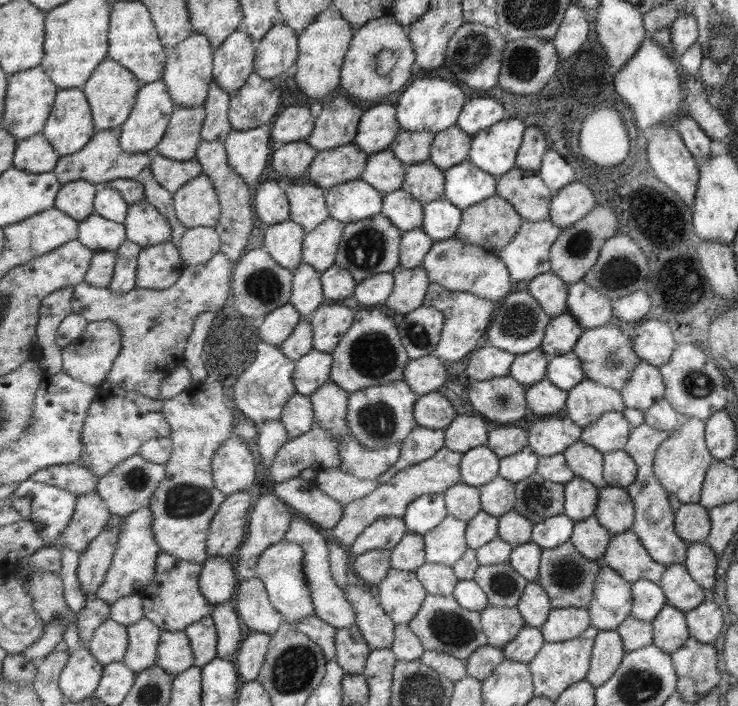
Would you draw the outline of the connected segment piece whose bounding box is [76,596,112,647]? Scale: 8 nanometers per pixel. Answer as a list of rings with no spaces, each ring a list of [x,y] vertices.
[[[90,597],[88,605],[77,613],[77,624],[80,627],[81,646],[87,647],[97,629],[110,618],[112,605],[100,598]]]

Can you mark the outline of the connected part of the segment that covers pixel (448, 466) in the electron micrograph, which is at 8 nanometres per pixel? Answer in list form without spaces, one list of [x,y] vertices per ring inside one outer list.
[[[444,447],[428,461],[400,470],[395,476],[391,477],[390,481],[379,485],[377,490],[374,490],[371,494],[350,502],[344,508],[344,518],[340,520],[339,525],[332,529],[332,533],[336,535],[337,540],[342,545],[350,548],[361,536],[361,533],[376,520],[387,516],[404,517],[408,506],[420,496],[444,493],[448,488],[462,482],[460,468],[464,455],[460,451],[453,451]]]

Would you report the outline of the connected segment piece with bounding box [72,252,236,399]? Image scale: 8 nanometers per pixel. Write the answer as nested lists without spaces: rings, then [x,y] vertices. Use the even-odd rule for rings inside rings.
[[[219,252],[205,264],[185,266],[180,280],[165,290],[137,287],[125,294],[115,294],[109,288],[96,287],[85,281],[78,284],[72,302],[73,313],[89,322],[107,320],[117,322],[121,327],[123,348],[108,375],[113,386],[160,398],[165,378],[169,378],[172,369],[185,362],[184,352],[197,317],[221,310],[227,304],[235,268],[236,263]]]

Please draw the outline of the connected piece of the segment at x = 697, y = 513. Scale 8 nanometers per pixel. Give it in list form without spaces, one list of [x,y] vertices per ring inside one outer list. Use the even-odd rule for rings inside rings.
[[[699,503],[679,505],[674,514],[675,534],[686,544],[702,542],[708,535],[710,520],[706,509]]]

